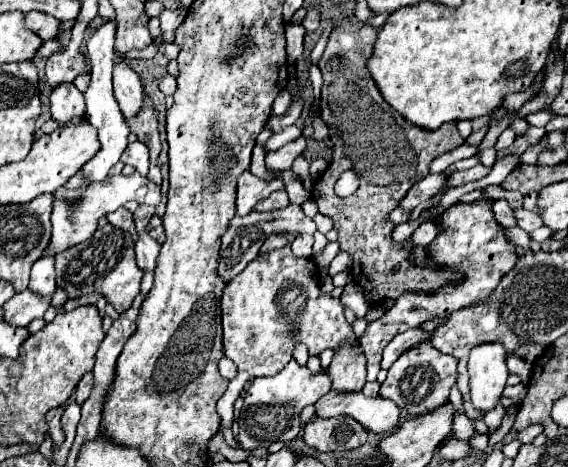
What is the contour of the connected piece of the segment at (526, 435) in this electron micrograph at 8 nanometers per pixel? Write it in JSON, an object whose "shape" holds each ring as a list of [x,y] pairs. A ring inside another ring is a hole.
{"shape":[[[532,424],[532,426],[528,426],[526,430],[522,430],[520,434],[518,434],[518,438],[520,438],[520,442],[522,444],[526,444],[526,442],[532,442],[538,434],[542,434],[542,424]]]}

